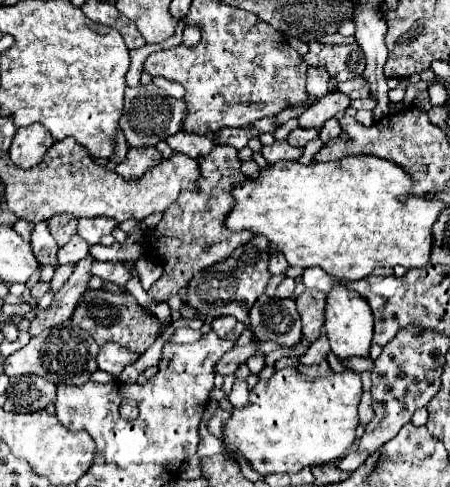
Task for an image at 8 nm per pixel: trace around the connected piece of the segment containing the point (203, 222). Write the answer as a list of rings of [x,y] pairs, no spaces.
[[[218,146],[208,156],[198,158],[198,162],[202,172],[198,186],[202,192],[180,194],[180,198],[164,212],[164,218],[156,226],[154,234],[150,232],[144,238],[144,248],[148,252],[154,252],[154,256],[158,256],[164,264],[162,278],[154,282],[154,286],[148,292],[150,298],[158,302],[166,302],[172,294],[176,294],[182,286],[186,286],[196,272],[226,260],[238,246],[254,238],[252,232],[232,232],[224,226],[224,220],[232,212],[234,196],[230,194],[230,190],[222,194],[222,188],[232,188],[234,184],[246,180],[245,174],[243,176],[240,169],[242,160],[238,158],[238,150],[232,146]]]

